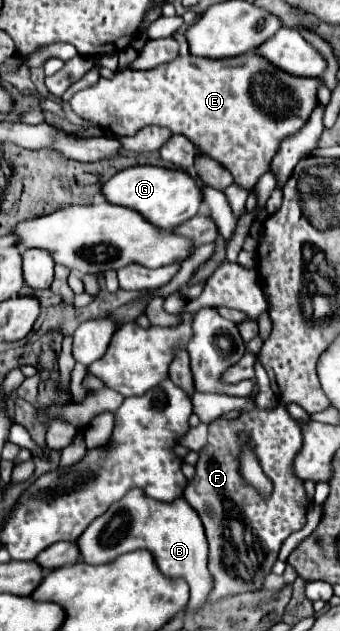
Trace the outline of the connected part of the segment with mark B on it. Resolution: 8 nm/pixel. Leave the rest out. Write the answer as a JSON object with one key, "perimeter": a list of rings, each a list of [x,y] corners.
{"perimeter":[[[129,490],[121,502],[113,502],[109,510],[91,522],[91,526],[79,536],[77,546],[81,558],[87,564],[107,564],[121,554],[133,550],[149,550],[165,576],[185,578],[191,588],[191,598],[187,610],[195,610],[207,602],[207,594],[213,586],[211,574],[207,570],[207,540],[201,518],[185,502],[185,498],[175,498],[173,502],[159,502],[143,494],[143,490]]]}

